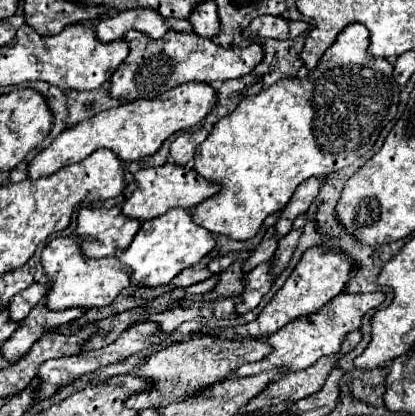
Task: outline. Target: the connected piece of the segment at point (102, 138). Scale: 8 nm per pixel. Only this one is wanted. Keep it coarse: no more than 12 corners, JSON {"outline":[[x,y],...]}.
{"outline":[[206,83],[122,103],[60,133],[38,179],[112,149],[136,161],[216,107]]}

